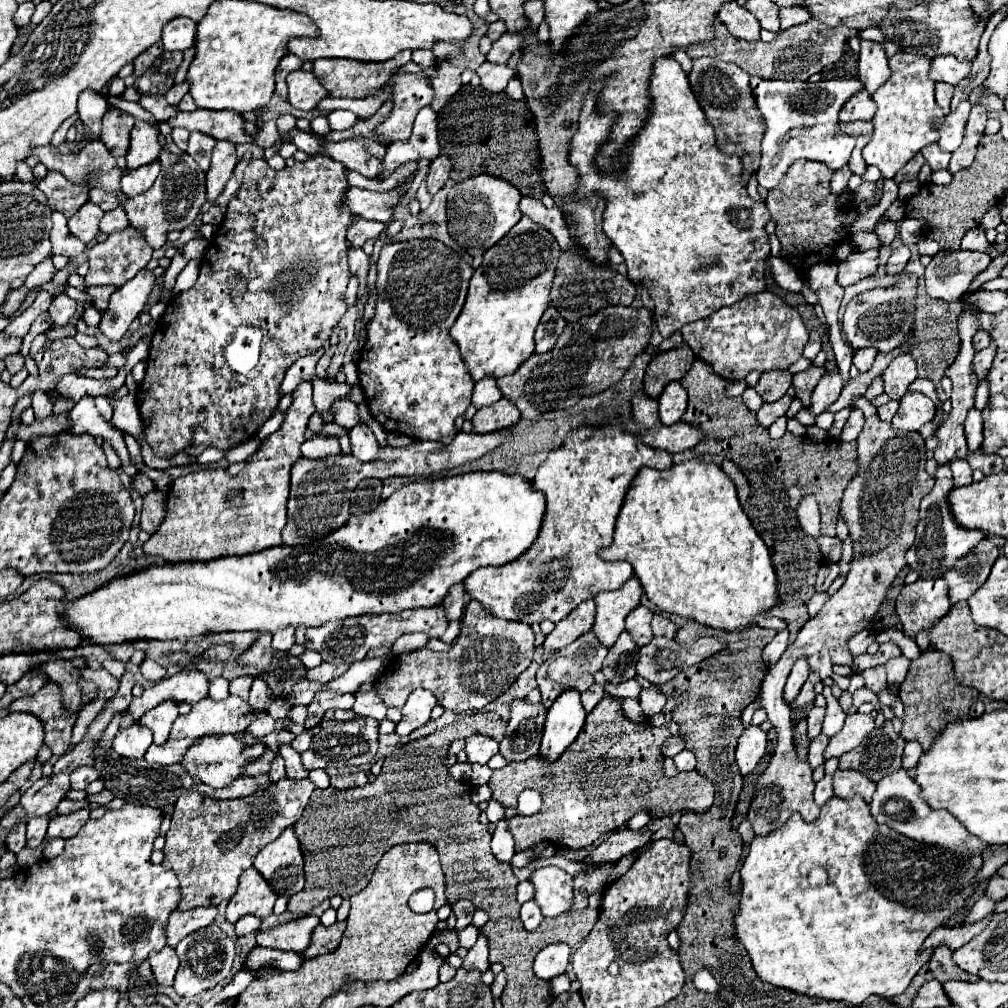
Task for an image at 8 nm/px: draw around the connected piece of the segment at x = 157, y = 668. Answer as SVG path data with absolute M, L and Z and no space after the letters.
M147 659L140 665L142 675L150 681L158 681L166 674L165 668Z

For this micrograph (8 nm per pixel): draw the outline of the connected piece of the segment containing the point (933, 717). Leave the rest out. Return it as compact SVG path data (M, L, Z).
M939 650L921 652L921 656L911 662L909 674L899 688L899 698L905 706L901 736L907 742L909 740L919 742L925 750L931 748L933 740L937 738L939 732L945 730L947 724L951 724L951 722L955 722L963 716L977 718L985 712L985 706L981 702L981 694L975 688L957 684L955 676L953 676L951 658L945 652L939 652Z

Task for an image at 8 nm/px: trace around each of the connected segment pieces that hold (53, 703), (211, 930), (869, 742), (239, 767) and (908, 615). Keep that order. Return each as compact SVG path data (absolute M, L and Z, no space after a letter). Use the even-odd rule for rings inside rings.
M47 680L43 688L33 696L23 696L9 706L11 712L27 712L43 722L44 744L53 754L61 756L71 746L71 732L77 720L77 712L67 710L63 704L63 692L53 680Z
M213 924L213 926L201 928L201 930L189 934L187 938L183 938L177 944L175 952L181 960L181 966L177 970L173 988L179 996L193 998L193 996L217 986L219 982L223 982L229 976L231 964L233 964L233 958L235 958L235 944L217 924Z
M891 722L875 728L865 736L865 740L851 752L839 758L841 770L859 770L869 780L879 782L883 776L891 774L893 768L901 768L905 740L893 730Z
M233 734L205 736L193 748L189 748L189 752L181 764L185 766L189 776L199 778L203 784L207 784L211 788L225 788L235 780L235 776L243 774L245 766L257 762L263 756L263 752L265 752L265 744L257 742L251 746L251 744L245 744L241 740L241 736L233 736Z
M943 578L917 580L905 586L897 598L897 614L903 622L903 632L913 638L945 616L949 608L951 604Z

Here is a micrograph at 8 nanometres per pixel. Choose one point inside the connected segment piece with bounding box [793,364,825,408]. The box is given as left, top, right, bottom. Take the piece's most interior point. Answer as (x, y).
(804, 382)

